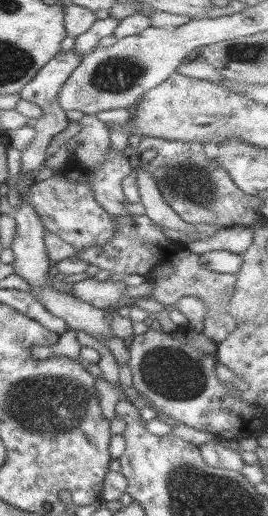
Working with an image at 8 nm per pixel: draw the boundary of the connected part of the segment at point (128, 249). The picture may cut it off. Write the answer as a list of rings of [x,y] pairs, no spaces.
[[[144,215],[113,216],[113,225],[114,232],[108,242],[102,246],[78,250],[74,256],[86,265],[108,271],[110,275],[125,273],[142,276],[146,279],[146,283],[152,284],[149,295],[162,306],[173,306],[179,297],[198,298],[210,311],[201,334],[204,338],[210,338],[215,344],[232,333],[235,319],[222,309],[228,305],[228,299],[232,295],[236,281],[234,274],[218,274],[204,269],[200,265],[199,255],[190,254],[180,246],[180,242],[172,242],[164,237],[162,228]]]

